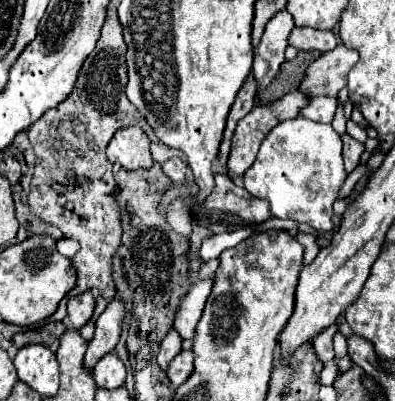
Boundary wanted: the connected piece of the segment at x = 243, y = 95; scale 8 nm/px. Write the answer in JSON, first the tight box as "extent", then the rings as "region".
{"extent":[220,73,256,163],"region":[[[250,73],[248,79],[246,79],[246,83],[244,83],[244,87],[238,91],[236,101],[234,101],[230,113],[228,113],[228,119],[226,119],[224,139],[222,139],[222,145],[220,145],[222,163],[226,163],[226,159],[228,159],[230,143],[232,143],[232,135],[234,135],[234,129],[236,129],[236,123],[254,109],[254,95],[256,95],[256,79],[254,79],[254,75]]]}

